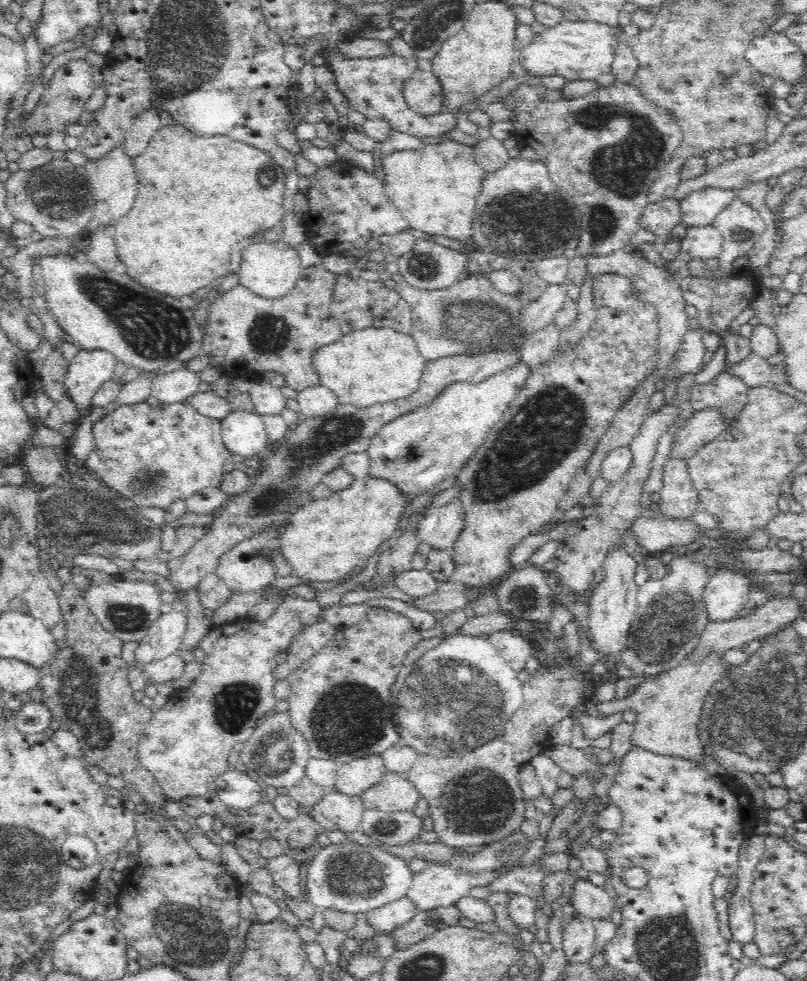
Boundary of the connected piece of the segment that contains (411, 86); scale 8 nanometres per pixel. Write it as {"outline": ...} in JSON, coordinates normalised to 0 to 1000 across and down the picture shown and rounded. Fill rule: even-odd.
{"outline":[[[532,69],[515,71],[498,86],[498,96],[506,109],[525,119],[546,114],[548,91],[544,80]]]}

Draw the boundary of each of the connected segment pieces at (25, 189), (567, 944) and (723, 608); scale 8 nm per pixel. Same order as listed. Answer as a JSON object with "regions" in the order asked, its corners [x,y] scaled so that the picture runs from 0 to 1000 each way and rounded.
{"regions":[[[[66,161],[59,167],[40,173],[24,172],[19,176],[14,176],[11,182],[6,185],[6,192],[10,198],[7,209],[17,223],[36,227],[55,242],[97,243],[105,239],[105,233],[113,226],[119,202],[109,181],[109,175],[105,170],[89,168],[83,162]]],[[[716,933],[708,941],[701,942],[698,949],[698,965],[705,981],[729,982],[745,969],[739,963],[739,951],[734,937]]],[[[893,579],[884,586],[879,585],[870,601],[877,632],[891,635],[914,630],[932,599],[933,588],[917,582]]]]}

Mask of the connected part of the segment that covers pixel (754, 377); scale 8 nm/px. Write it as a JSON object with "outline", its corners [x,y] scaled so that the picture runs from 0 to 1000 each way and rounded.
{"outline":[[[937,360],[927,363],[923,368],[911,371],[906,379],[917,384],[929,394],[957,394],[962,391],[978,390],[975,371],[968,369],[962,373],[952,370],[952,366]]]}

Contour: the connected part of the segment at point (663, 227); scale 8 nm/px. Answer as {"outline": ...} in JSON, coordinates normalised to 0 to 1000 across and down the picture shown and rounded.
{"outline":[[[835,202],[803,208],[796,222],[793,231],[799,235],[807,235],[815,243],[830,243],[831,234],[844,229],[845,216],[841,205]]]}

